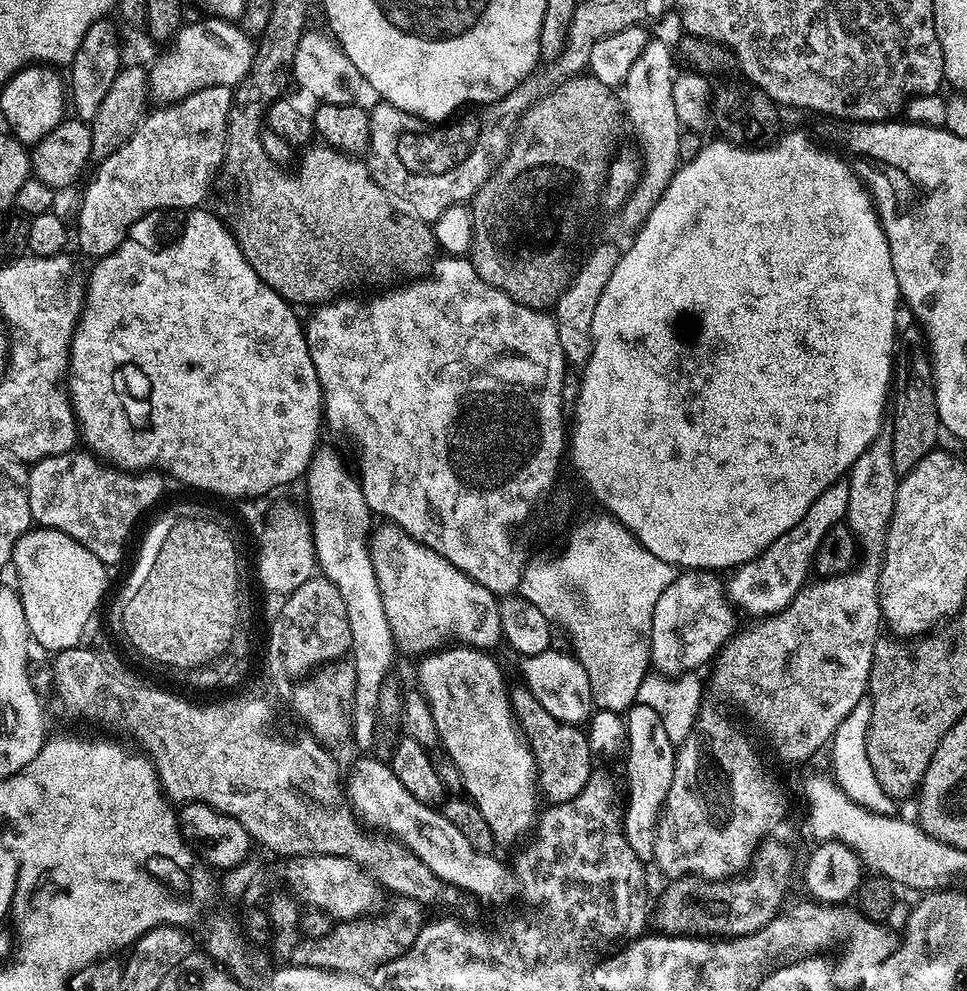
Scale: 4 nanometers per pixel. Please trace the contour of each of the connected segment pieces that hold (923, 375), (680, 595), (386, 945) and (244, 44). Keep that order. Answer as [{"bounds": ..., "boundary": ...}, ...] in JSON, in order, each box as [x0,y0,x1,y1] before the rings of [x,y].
[{"bounds":[890,326,942,474],"boundary":[[[911,326],[899,333],[892,362],[894,395],[890,400],[890,427],[894,470],[907,474],[926,454],[937,447],[936,439],[942,436],[940,415],[936,405],[936,382],[932,379],[932,354],[928,351],[928,338],[923,327]]]},{"bounds":[652,570,734,678],"boundary":[[[684,570],[676,575],[674,582],[662,590],[658,598],[658,606],[654,606],[654,619],[656,620],[656,661],[652,664],[660,664],[660,668],[668,668],[668,678],[676,677],[676,664],[693,664],[696,670],[703,669],[704,663],[715,661],[719,651],[732,639],[734,629],[732,629],[732,612],[733,609],[724,595],[723,589],[716,584],[708,584],[709,573],[704,570]]]},{"bounds":[291,899,426,974],"boundary":[[[397,899],[388,916],[382,916],[378,920],[373,918],[361,918],[358,920],[346,920],[337,923],[321,940],[301,939],[294,950],[291,963],[300,968],[325,968],[325,973],[351,972],[364,974],[369,970],[375,970],[387,960],[392,960],[400,955],[405,948],[414,942],[414,938],[420,933],[426,923],[425,909],[412,900]]]},{"bounds":[148,18,258,104],"boundary":[[[207,18],[197,24],[185,23],[168,52],[148,73],[151,95],[164,104],[174,104],[198,90],[210,86],[226,86],[235,89],[252,74],[258,59],[258,48],[253,37],[244,33],[239,23],[219,18]]]}]

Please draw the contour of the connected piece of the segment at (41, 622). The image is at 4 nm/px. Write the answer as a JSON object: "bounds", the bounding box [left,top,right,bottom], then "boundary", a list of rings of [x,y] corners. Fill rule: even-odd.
{"bounds":[13,527,108,654],"boundary":[[[35,527],[15,544],[13,569],[16,568],[18,586],[16,590],[23,604],[23,613],[26,616],[27,628],[31,639],[36,641],[50,654],[61,652],[64,649],[77,648],[86,626],[97,610],[108,586],[106,580],[107,565],[90,550],[82,546],[76,539],[70,538],[62,531],[53,528]]]}

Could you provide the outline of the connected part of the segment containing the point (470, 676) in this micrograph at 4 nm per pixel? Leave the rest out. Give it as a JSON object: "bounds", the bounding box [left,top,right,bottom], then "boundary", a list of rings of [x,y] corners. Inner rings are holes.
{"bounds":[416,646,542,846],"boundary":[[[450,646],[433,650],[421,659],[424,661],[416,668],[416,676],[420,679],[418,688],[424,693],[433,714],[439,743],[444,743],[443,751],[454,760],[458,774],[461,775],[463,791],[467,798],[481,811],[495,843],[500,846],[512,844],[515,840],[522,839],[527,832],[529,835],[538,821],[538,809],[542,800],[538,795],[536,759],[533,758],[532,748],[520,730],[512,708],[510,684],[504,681],[504,672],[492,657],[495,655],[479,648],[448,647]]]}

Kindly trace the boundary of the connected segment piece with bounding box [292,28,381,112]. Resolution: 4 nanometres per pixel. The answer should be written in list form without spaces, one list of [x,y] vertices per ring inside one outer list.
[[[307,29],[302,41],[298,42],[297,53],[294,54],[292,63],[293,81],[319,103],[332,105],[358,105],[369,112],[378,103],[381,103],[380,95],[374,86],[367,81],[354,62],[350,60],[345,52],[336,43],[335,39],[327,33]]]

